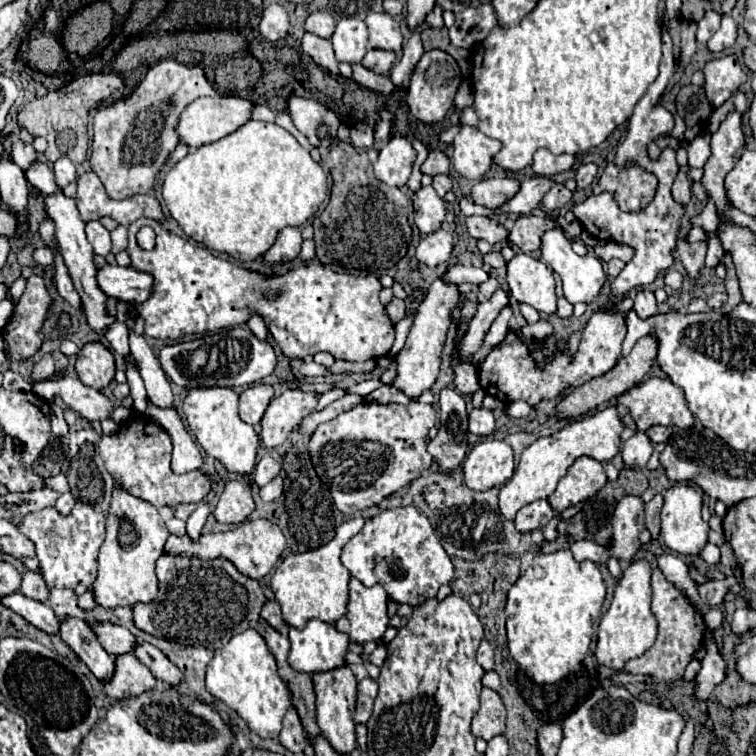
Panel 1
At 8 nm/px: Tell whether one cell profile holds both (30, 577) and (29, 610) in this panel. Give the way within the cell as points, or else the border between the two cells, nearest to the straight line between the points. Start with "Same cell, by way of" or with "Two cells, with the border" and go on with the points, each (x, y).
Two cells, with the border (20, 591), (24, 596), (32, 598), (32, 600), (38, 600), (38, 602), (47, 603)

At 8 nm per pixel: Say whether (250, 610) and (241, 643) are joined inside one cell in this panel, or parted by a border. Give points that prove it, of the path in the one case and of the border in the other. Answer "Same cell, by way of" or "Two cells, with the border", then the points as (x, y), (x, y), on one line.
Two cells, with the border (215, 651), (225, 646), (236, 634), (241, 634), (248, 628), (253, 628), (266, 640), (270, 652), (272, 652), (276, 659), (277, 671), (282, 680)

